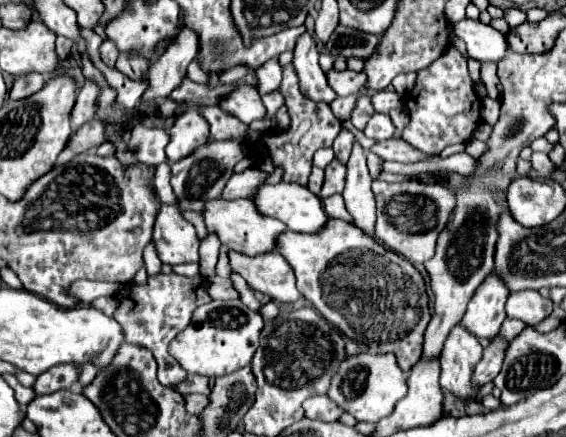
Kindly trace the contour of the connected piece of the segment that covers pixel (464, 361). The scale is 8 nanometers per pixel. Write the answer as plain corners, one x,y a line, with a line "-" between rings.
460,323
454,325
440,353
442,389
450,389
454,397
464,397
464,401
472,401
468,397
468,377
472,375
472,369
476,367
480,357
482,345
478,343
478,339

